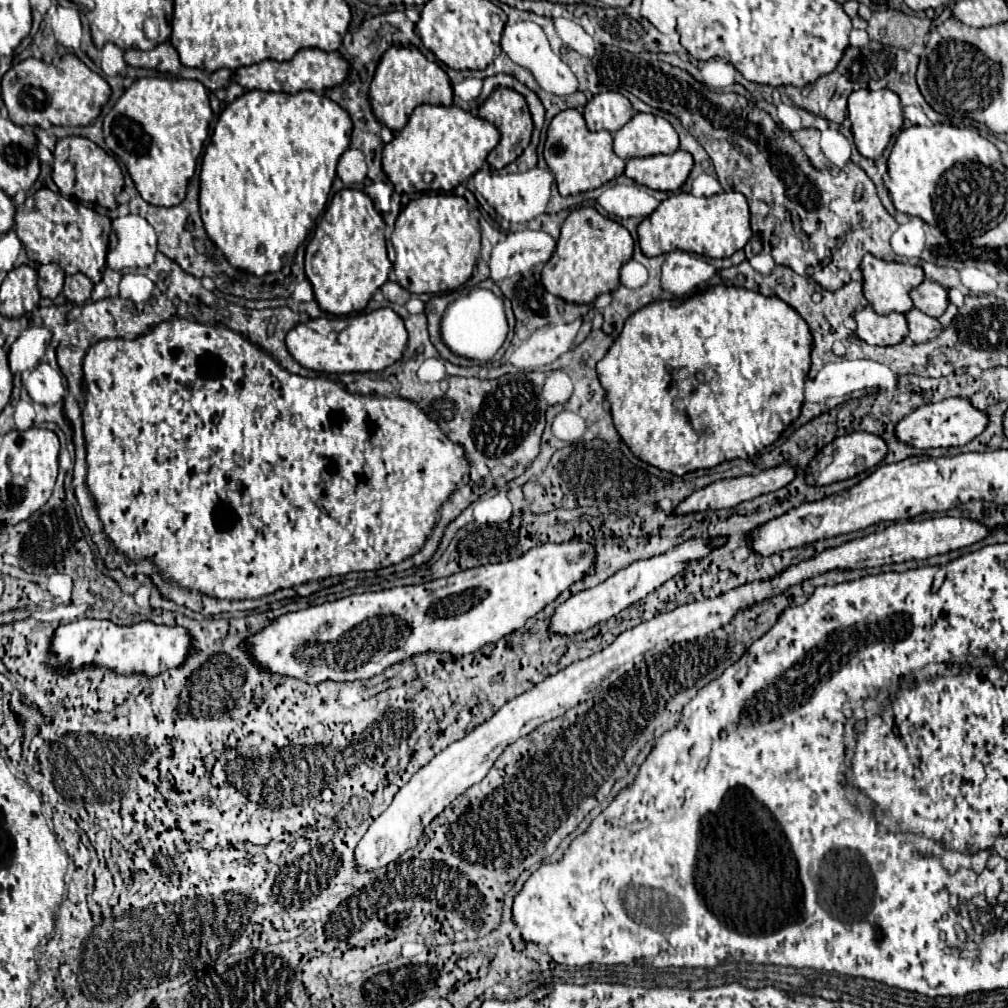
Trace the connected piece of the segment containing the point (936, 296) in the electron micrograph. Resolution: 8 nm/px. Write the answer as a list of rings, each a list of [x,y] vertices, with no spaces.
[[[926,279],[912,291],[914,307],[930,317],[940,317],[948,307],[948,291],[936,281]]]

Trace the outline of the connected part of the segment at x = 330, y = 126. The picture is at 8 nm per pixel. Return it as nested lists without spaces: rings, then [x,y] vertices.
[[[248,91],[244,95],[240,95],[238,99],[234,99],[218,117],[210,143],[204,149],[202,155],[202,167],[200,167],[200,193],[198,193],[198,201],[200,201],[200,215],[202,215],[202,223],[204,229],[208,233],[208,237],[214,241],[214,245],[222,251],[222,255],[228,259],[228,263],[240,271],[246,271],[254,277],[264,277],[268,273],[276,273],[282,269],[282,265],[294,257],[296,249],[304,243],[308,231],[314,227],[318,215],[326,209],[326,201],[328,201],[328,193],[332,187],[332,181],[336,177],[336,163],[340,159],[340,155],[348,149],[350,143],[350,133],[352,133],[352,121],[350,115],[346,111],[342,111],[342,107],[338,107],[334,101],[326,99],[324,95],[316,95],[314,91],[300,91],[296,95],[290,93],[274,93],[274,91]]]

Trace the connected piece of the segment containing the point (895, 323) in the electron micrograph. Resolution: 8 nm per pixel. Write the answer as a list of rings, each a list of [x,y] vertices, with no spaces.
[[[864,307],[854,313],[858,323],[856,335],[868,345],[896,345],[908,335],[908,323],[902,313],[878,315],[872,307]]]

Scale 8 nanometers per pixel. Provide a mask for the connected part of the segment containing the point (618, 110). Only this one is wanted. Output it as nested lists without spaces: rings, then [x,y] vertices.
[[[598,93],[584,107],[584,119],[590,131],[618,131],[632,119],[630,101],[620,93]]]

